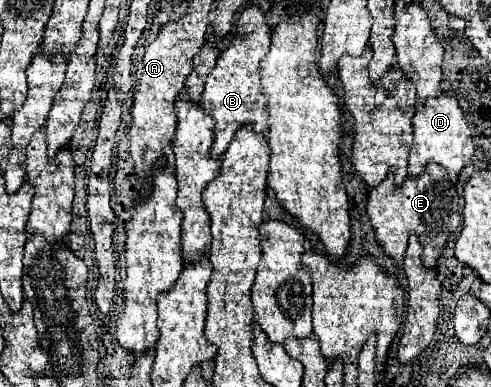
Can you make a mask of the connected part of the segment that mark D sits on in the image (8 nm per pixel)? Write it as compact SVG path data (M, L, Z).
M441 95L435 99L427 99L423 105L419 105L413 117L413 135L415 139L409 155L409 177L419 177L429 161L439 163L449 175L459 175L461 169L471 161L475 151L471 131L455 97Z

